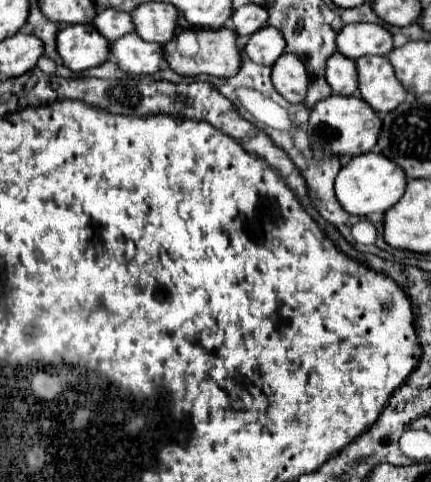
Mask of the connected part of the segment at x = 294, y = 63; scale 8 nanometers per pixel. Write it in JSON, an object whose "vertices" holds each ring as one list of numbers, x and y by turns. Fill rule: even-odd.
{"vertices":[[281,54,271,70,271,82,277,92,293,104,303,102,309,86,305,64,295,54]]}

